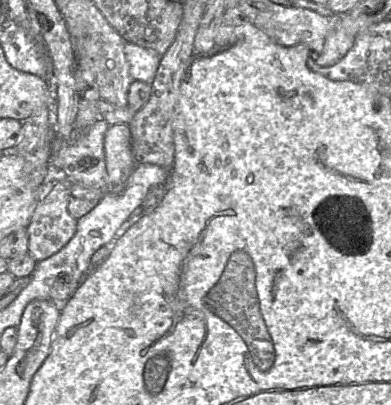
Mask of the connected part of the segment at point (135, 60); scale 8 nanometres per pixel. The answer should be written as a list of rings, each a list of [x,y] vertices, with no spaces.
[[[126,42],[124,47],[133,80],[152,83],[161,57],[154,51]]]

